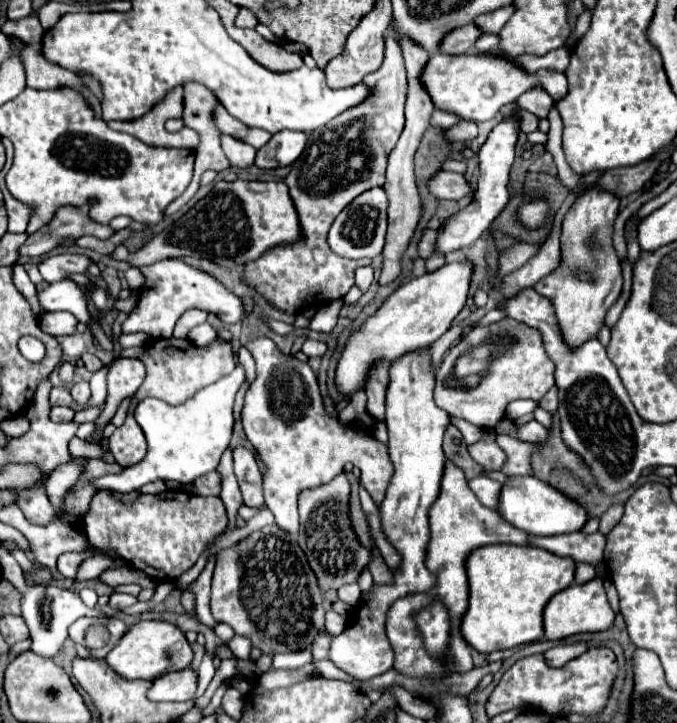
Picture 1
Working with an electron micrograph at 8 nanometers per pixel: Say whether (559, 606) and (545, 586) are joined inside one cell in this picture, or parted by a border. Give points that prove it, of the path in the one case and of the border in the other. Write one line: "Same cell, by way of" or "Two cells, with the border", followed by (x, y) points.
Two cells, with the border (544, 639), (544, 609), (547, 607), (547, 604), (559, 592), (565, 591), (567, 588), (570, 588), (574, 583)

